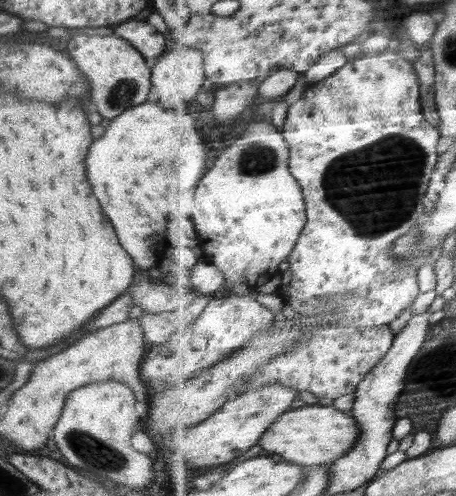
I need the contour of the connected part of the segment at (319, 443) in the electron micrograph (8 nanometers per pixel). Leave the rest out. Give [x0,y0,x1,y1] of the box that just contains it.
[259,403,361,466]

